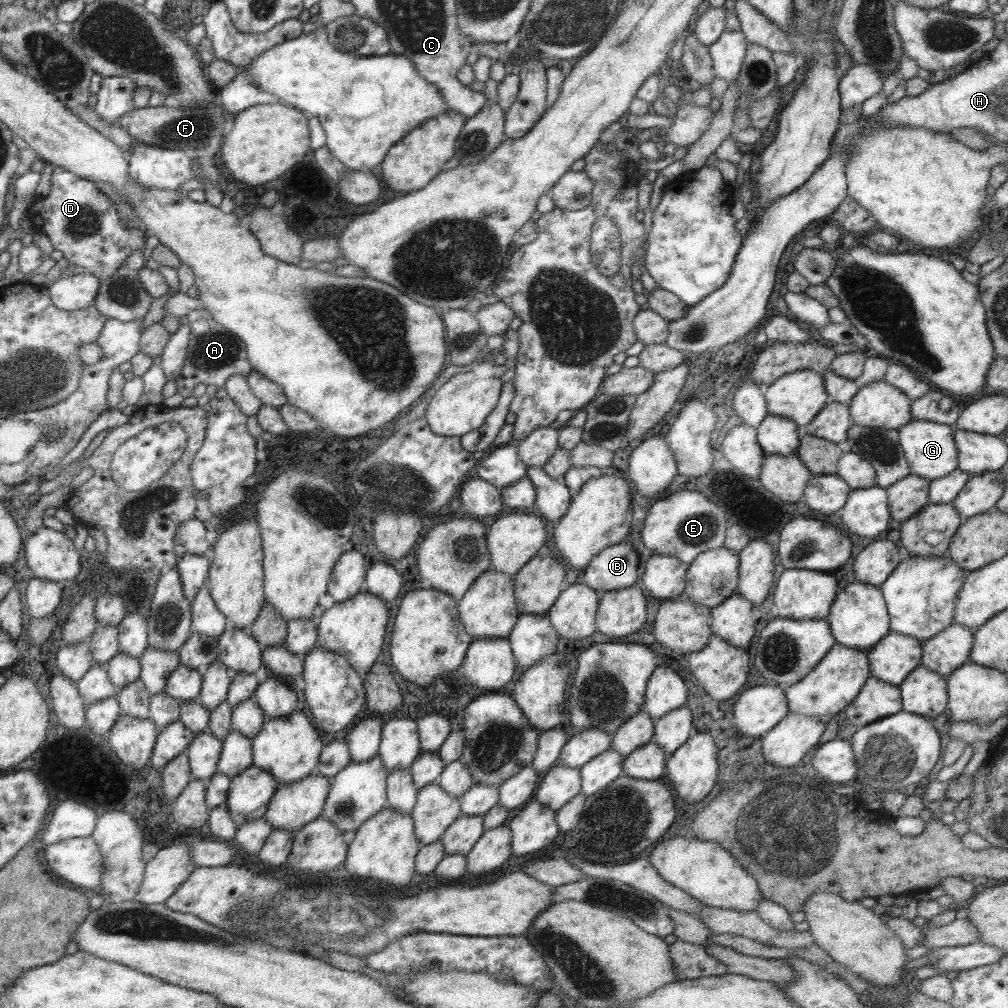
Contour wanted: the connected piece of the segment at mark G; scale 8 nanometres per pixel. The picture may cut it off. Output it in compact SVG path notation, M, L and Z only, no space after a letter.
M912 419L899 428L899 439L911 473L924 477L929 481L950 474L958 468L957 446L952 426L931 420Z

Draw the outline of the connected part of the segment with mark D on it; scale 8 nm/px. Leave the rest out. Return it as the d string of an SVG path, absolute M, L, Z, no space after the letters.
M53 166L53 173L51 174L50 178L50 192L47 196L44 195L36 195L34 200L32 200L31 207L28 209L28 214L26 215L32 222L33 230L35 232L40 232L45 234L51 241L52 246L54 247L55 250L58 250L62 253L64 253L64 257L70 261L70 264L75 264L78 266L82 266L85 270L85 272L93 274L94 276L98 276L98 278L101 279L106 279L109 276L112 276L115 270L117 269L117 266L121 263L126 262L128 257L132 255L134 252L139 252L142 251L146 248L146 238L145 234L147 233L145 231L141 231L140 229L140 224L138 219L138 222L135 223L135 228L129 230L127 228L127 221L122 221L121 215L116 209L116 205L114 202L110 201L108 197L102 193L100 189L96 187L96 184L92 181L89 180L82 180L79 176L76 176L75 174L72 174L71 172L68 172L65 168L62 167L56 167Z

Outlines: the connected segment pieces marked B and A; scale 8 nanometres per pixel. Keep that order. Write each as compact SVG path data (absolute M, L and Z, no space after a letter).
M611 544L588 561L580 580L601 593L626 588L638 580L638 561L632 544Z
M203 307L197 308L189 312L188 320L188 324L191 326L191 342L182 374L176 380L177 392L184 398L191 396L197 384L214 384L218 388L222 388L230 376L239 374L246 377L253 371L252 365L248 361L246 343L219 322L216 322L210 312Z

